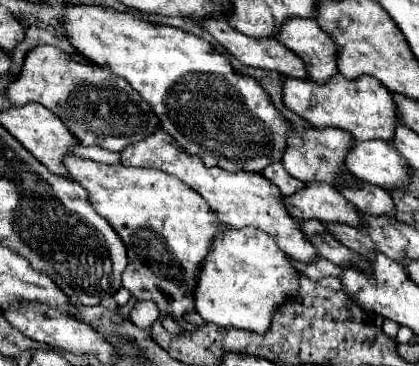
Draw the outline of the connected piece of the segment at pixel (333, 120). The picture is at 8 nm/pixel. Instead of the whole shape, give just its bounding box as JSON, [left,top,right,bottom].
[283,73,403,141]

